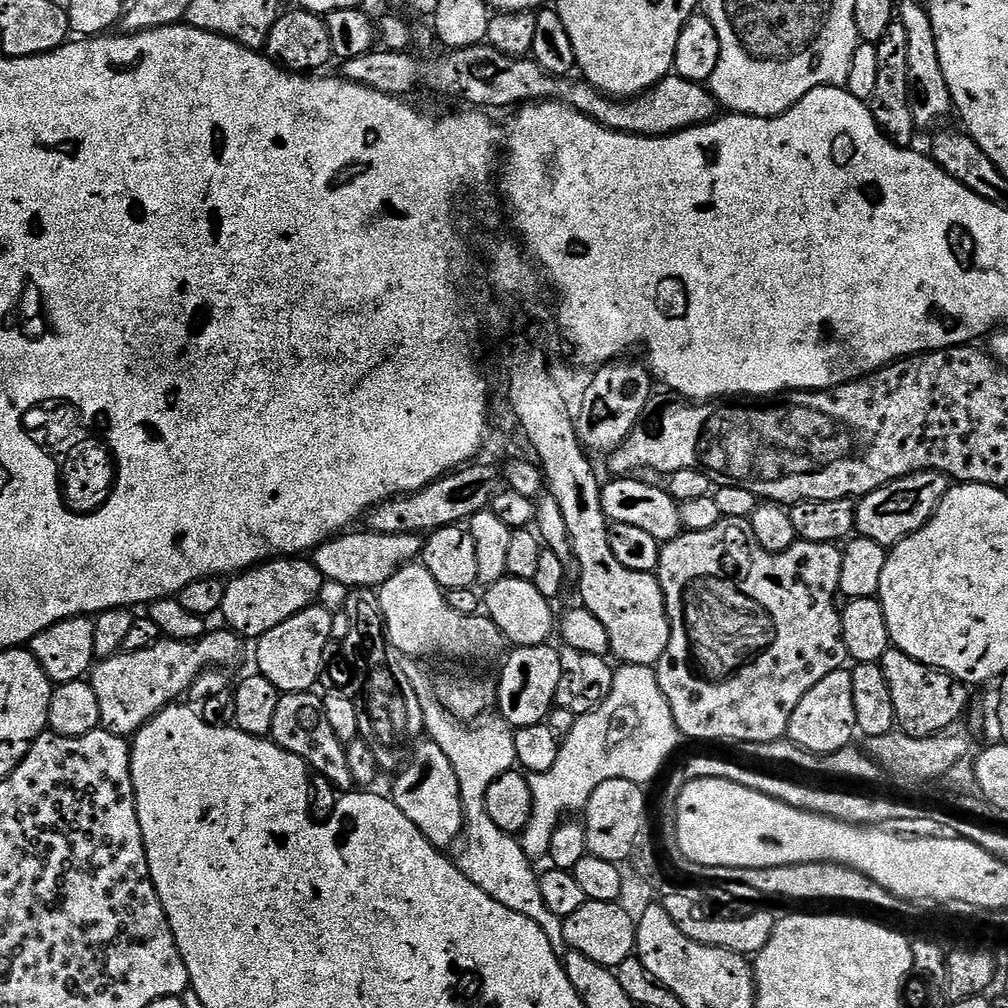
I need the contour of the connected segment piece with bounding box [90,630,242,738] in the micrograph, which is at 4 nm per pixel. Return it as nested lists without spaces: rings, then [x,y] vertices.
[[[231,630],[223,631],[209,631],[195,642],[160,638],[149,648],[137,652],[124,650],[108,660],[100,660],[91,669],[90,683],[98,698],[103,731],[131,737],[153,716],[169,707],[175,696],[183,692],[185,695],[201,672],[213,666],[228,666],[224,664],[239,654],[242,640]]]

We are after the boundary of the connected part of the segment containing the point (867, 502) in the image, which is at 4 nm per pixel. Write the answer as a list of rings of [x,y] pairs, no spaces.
[[[934,470],[915,472],[900,480],[892,480],[868,496],[859,497],[856,506],[855,531],[859,535],[878,542],[886,550],[902,542],[910,534],[922,528],[948,493],[950,481],[947,476]]]

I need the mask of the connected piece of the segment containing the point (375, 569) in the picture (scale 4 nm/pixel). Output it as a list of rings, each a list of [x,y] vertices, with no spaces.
[[[348,530],[325,540],[314,552],[314,563],[321,577],[325,581],[341,583],[349,590],[379,590],[392,575],[404,565],[413,563],[422,552],[421,541],[406,534],[378,534],[371,530],[352,531],[356,530]]]

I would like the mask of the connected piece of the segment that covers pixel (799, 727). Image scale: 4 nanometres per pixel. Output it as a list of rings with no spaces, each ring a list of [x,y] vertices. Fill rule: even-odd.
[[[847,667],[826,674],[826,678],[806,693],[798,706],[794,706],[794,714],[790,714],[786,733],[787,739],[815,755],[834,754],[851,745],[854,740],[852,736],[856,735],[852,673]]]

